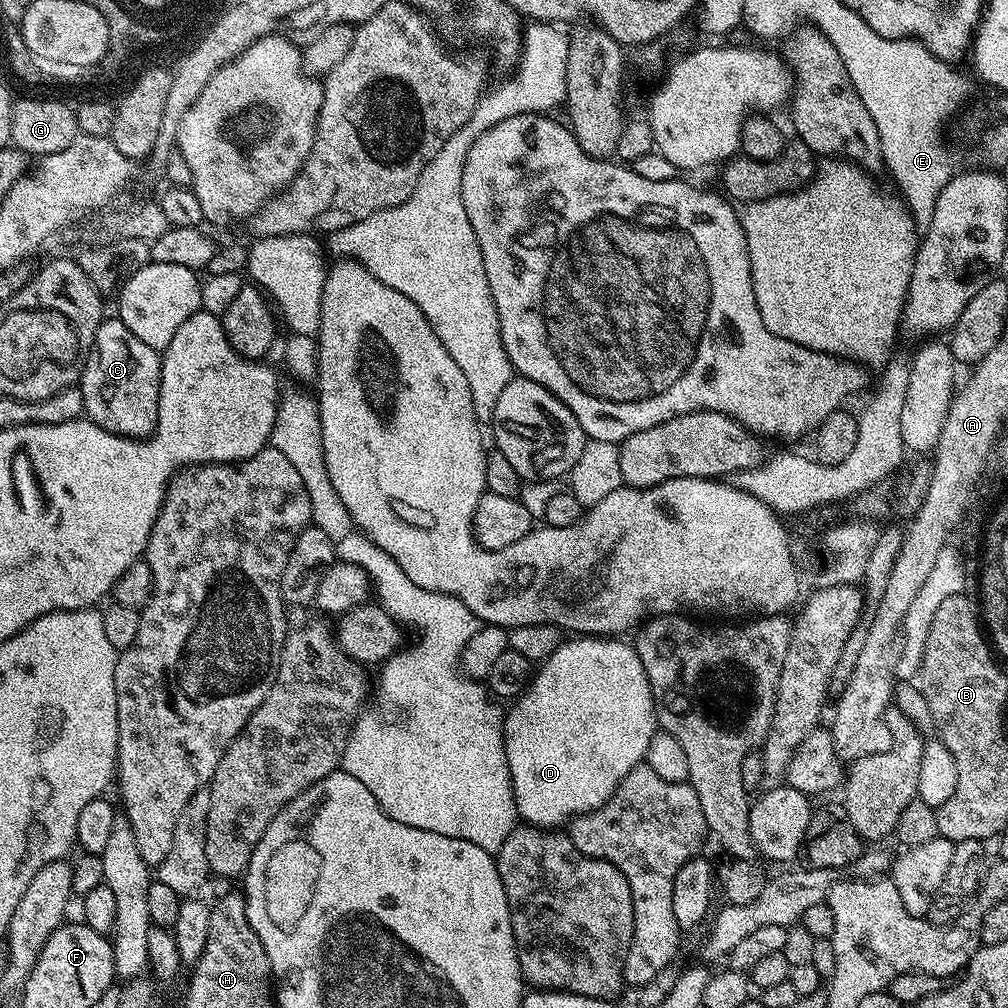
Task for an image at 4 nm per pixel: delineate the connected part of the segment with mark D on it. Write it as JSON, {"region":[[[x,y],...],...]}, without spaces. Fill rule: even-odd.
{"region":[[[577,635],[575,638],[565,639],[535,669],[534,675],[527,689],[515,697],[512,709],[507,709],[504,717],[504,749],[506,762],[510,766],[510,778],[514,790],[516,815],[525,825],[545,830],[556,830],[567,825],[575,816],[598,810],[614,794],[614,790],[630,774],[630,770],[641,767],[646,750],[650,746],[650,738],[658,731],[656,707],[650,690],[650,682],[646,678],[646,670],[642,666],[642,658],[638,658],[635,647],[631,643],[623,644],[620,638],[605,638],[603,636]]]}

